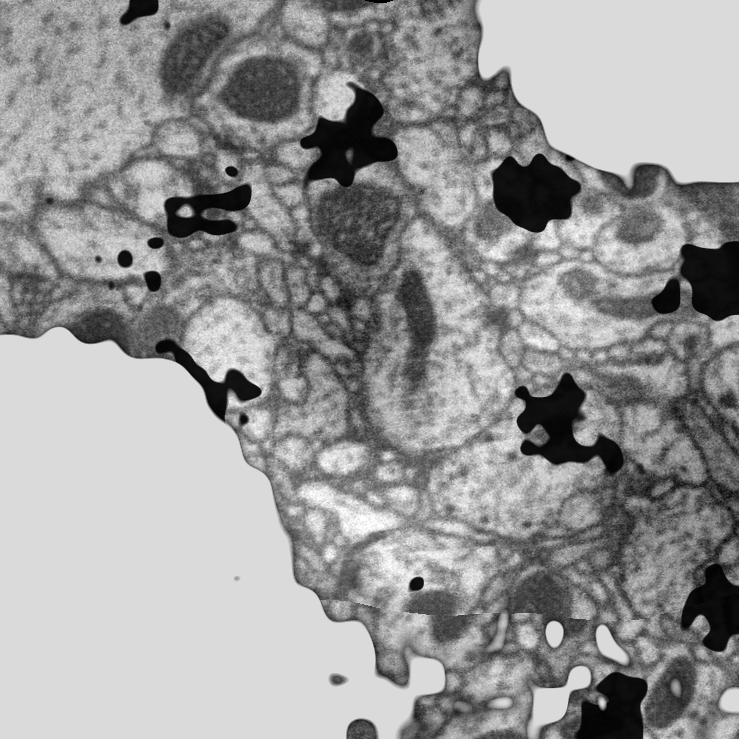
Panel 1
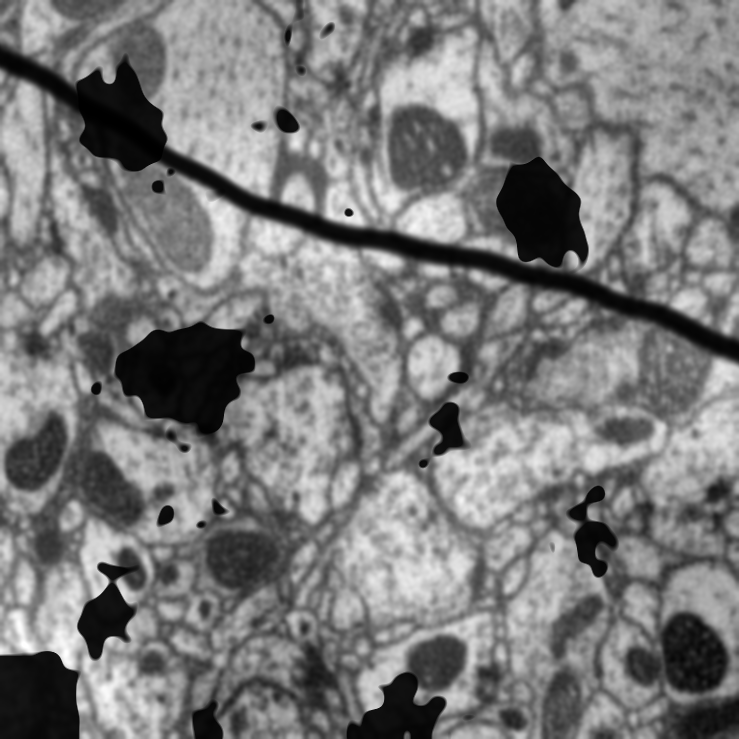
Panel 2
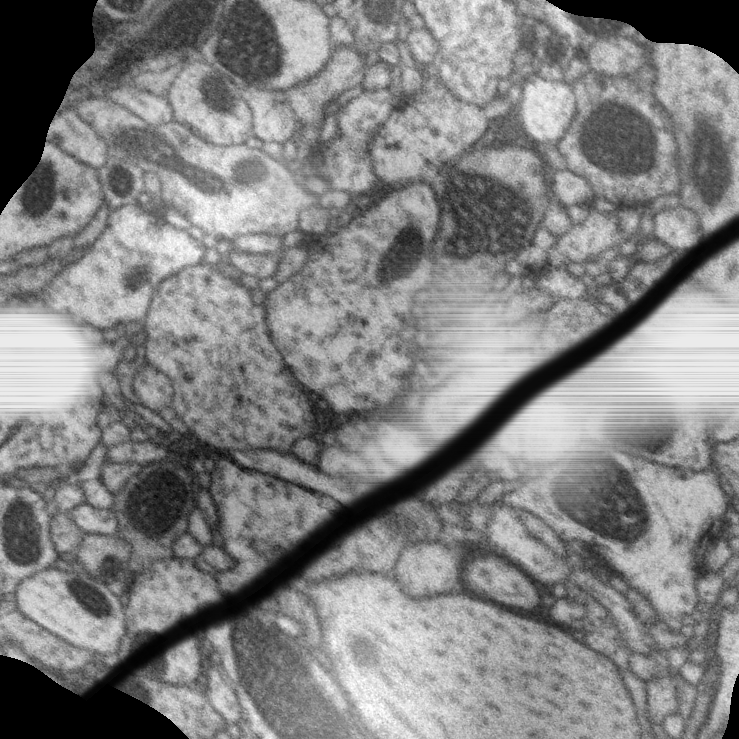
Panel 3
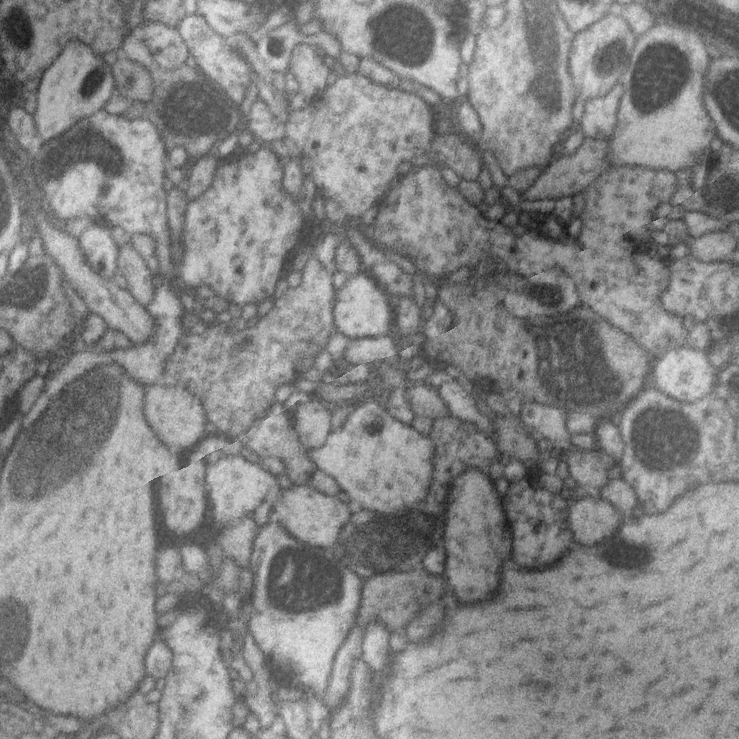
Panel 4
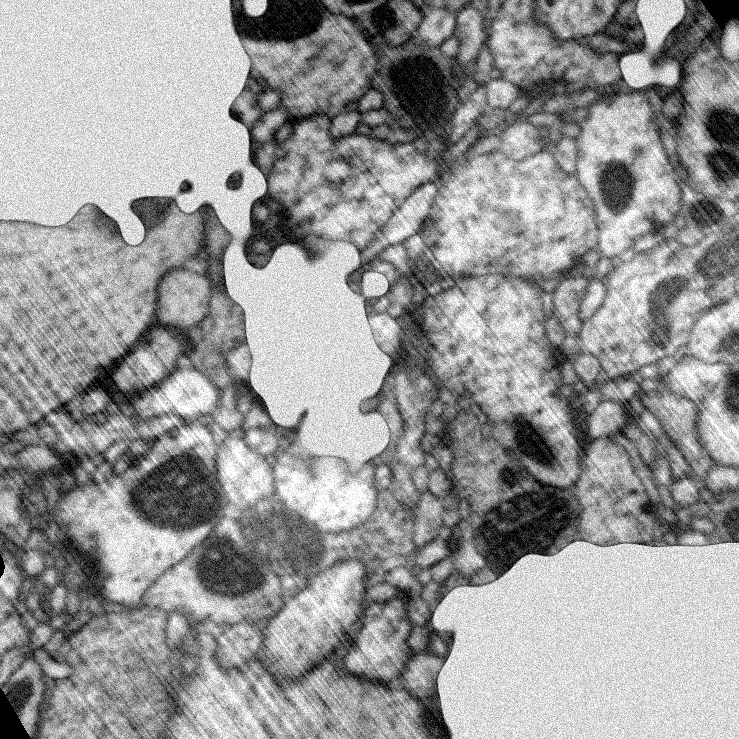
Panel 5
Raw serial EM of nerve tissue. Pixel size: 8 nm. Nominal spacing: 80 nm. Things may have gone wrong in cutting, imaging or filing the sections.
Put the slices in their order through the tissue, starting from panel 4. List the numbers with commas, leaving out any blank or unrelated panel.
4, 2, 5, 3, 1

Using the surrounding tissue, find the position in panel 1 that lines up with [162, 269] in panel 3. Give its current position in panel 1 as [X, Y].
[616, 408]

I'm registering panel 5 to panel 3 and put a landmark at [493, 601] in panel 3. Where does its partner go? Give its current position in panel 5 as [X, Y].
[131, 351]

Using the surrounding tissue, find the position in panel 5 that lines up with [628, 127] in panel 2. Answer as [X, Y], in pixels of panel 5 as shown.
[286, 664]

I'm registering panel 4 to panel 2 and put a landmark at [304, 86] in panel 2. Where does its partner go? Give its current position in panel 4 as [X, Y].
[172, 617]

